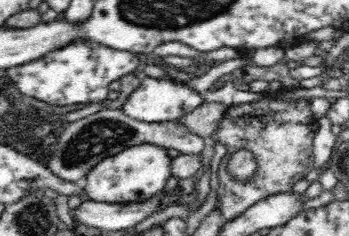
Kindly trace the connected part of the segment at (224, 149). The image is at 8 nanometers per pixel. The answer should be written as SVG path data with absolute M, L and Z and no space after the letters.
M281 88L276 92L261 92L261 98L253 102L231 104L223 121L217 125L210 135L221 153L233 155L238 149L251 150L257 156L259 169L255 177L251 177L247 185L237 185L231 179L225 179L217 185L217 193L222 199L223 213L227 219L237 217L249 206L279 193L289 193L291 187L305 179L314 169L313 139L320 123L312 114L310 101L304 96L289 98L289 88Z

